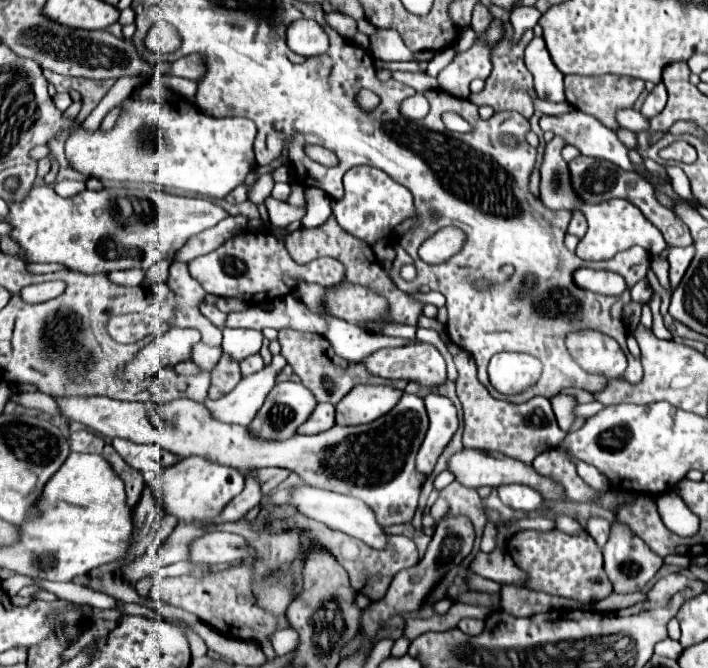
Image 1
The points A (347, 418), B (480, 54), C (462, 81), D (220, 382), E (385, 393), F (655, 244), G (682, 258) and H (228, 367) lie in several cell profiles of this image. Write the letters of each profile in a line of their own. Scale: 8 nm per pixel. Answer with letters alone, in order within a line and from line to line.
A E
B C
D H
F
G

